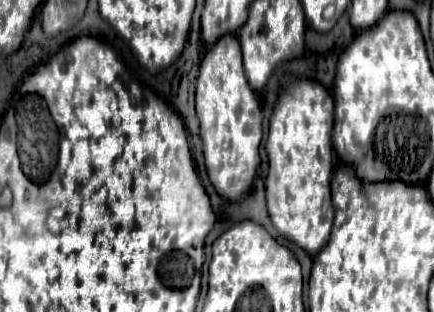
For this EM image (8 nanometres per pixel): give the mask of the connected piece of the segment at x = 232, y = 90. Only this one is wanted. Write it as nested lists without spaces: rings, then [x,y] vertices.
[[[224,35],[202,59],[196,83],[196,113],[200,119],[202,153],[208,179],[220,197],[240,201],[250,193],[260,169],[262,103],[246,81],[240,43],[234,35]]]

